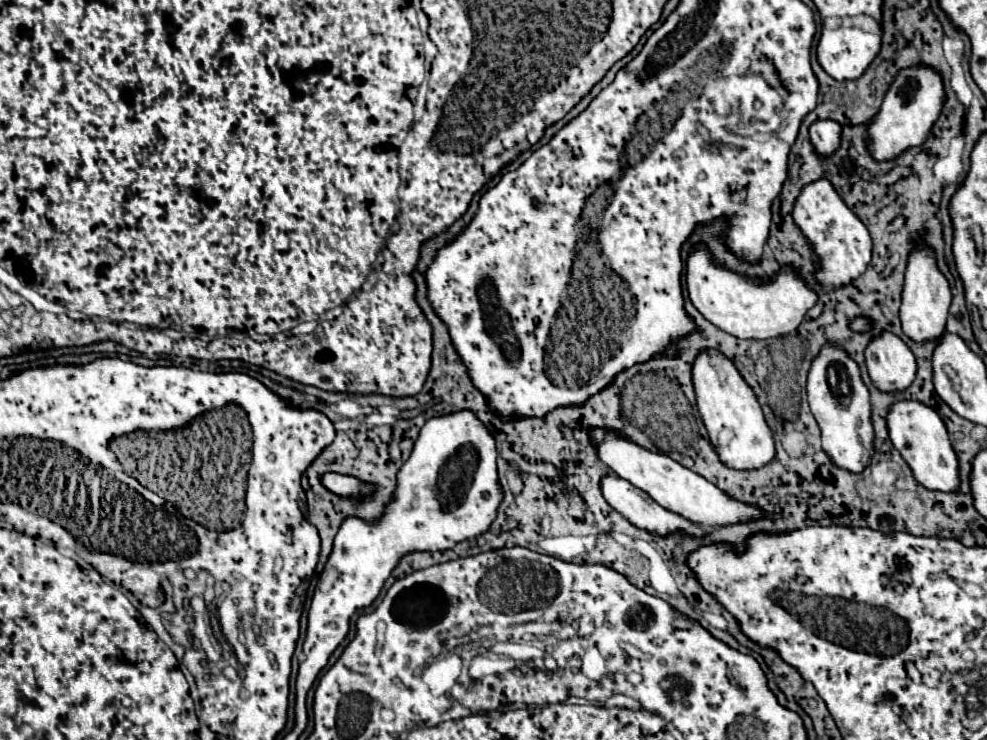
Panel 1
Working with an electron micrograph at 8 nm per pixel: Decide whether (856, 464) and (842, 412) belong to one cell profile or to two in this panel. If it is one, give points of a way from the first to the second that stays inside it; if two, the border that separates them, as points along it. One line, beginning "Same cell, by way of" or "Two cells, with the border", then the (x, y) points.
Same cell, by way of (855, 464)

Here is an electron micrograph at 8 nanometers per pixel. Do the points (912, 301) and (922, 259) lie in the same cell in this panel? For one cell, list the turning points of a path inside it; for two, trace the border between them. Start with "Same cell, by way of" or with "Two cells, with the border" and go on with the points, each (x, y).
Same cell, by way of (923, 283)

